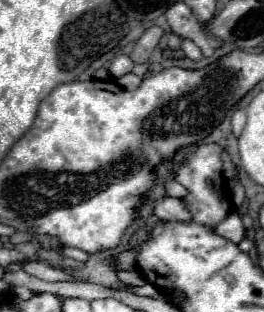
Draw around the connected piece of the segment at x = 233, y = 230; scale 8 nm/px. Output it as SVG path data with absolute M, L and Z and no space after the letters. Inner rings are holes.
M230 213L224 221L220 221L214 229L212 229L216 235L232 241L232 243L240 243L244 239L244 225L242 225L242 219L238 213Z

